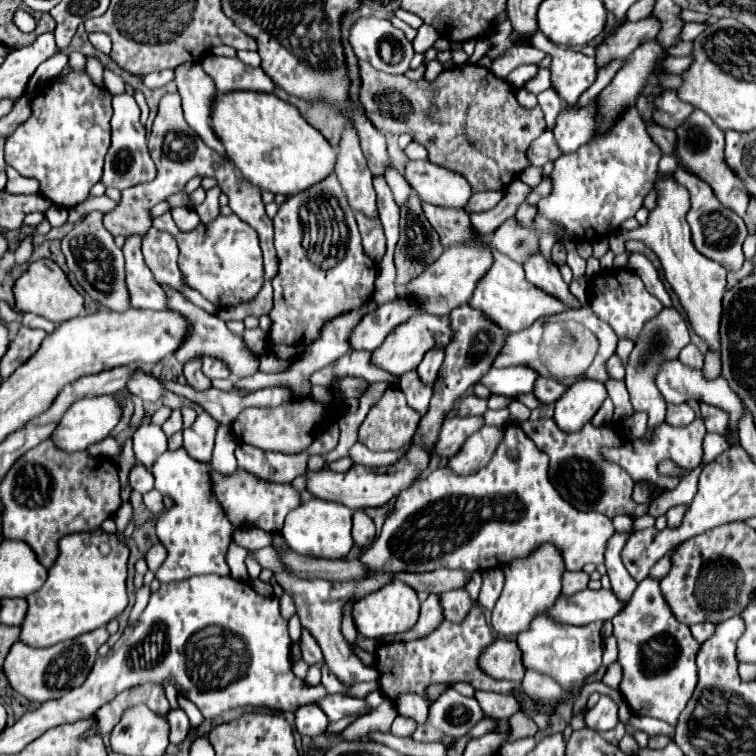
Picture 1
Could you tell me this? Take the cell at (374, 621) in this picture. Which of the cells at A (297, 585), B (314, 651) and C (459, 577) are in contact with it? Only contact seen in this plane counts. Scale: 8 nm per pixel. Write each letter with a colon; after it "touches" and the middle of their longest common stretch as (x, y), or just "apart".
A: touches (372, 590)
B: apart
C: touches (405, 584)

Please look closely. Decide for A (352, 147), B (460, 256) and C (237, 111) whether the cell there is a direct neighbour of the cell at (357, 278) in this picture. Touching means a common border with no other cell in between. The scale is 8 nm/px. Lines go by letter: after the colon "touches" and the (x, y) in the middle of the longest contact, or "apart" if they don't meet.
A: touches (344, 193)
B: apart
C: touches (310, 186)

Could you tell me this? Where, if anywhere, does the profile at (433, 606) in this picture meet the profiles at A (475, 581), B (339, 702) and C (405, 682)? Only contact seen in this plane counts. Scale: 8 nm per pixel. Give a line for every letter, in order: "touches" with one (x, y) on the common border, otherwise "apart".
A: apart
B: apart
C: touches (415, 639)

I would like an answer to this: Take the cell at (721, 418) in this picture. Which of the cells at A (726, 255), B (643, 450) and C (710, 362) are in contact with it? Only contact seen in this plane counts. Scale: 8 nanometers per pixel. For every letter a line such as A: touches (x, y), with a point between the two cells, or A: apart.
A: apart
B: touches (704, 424)
C: apart

